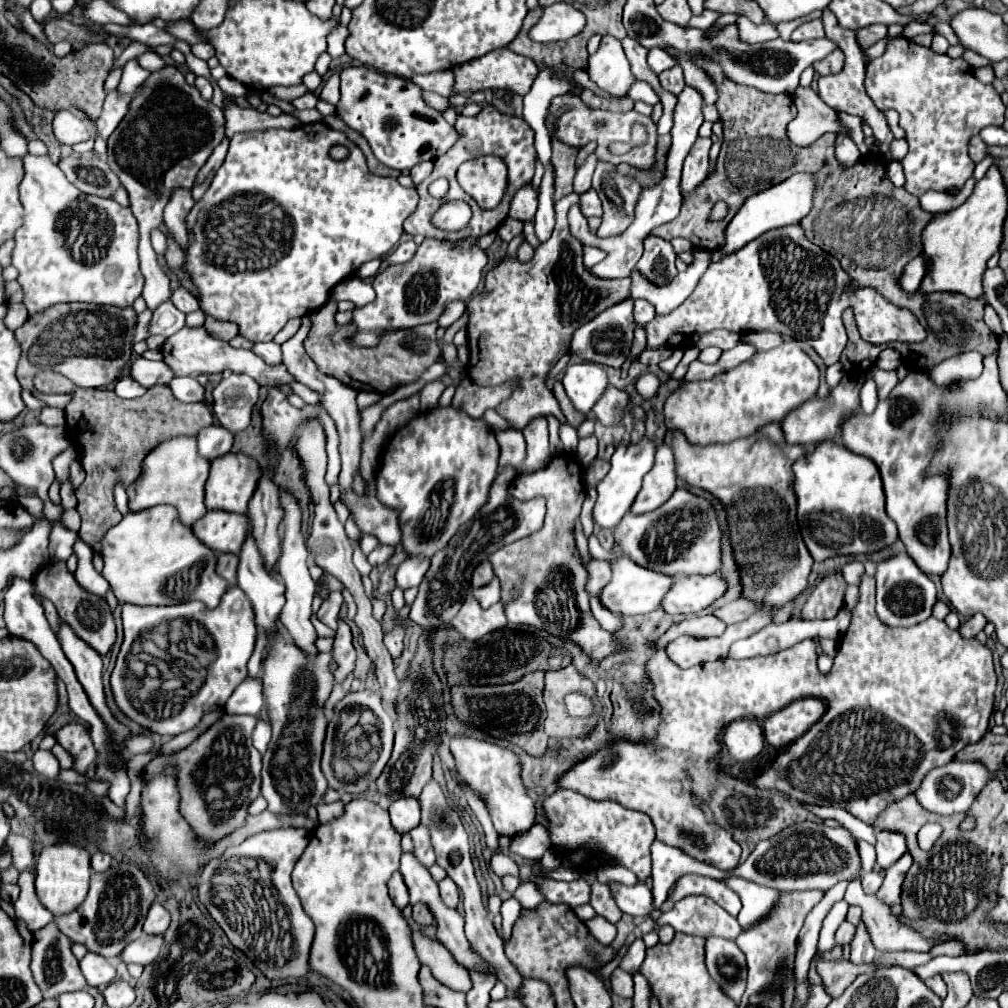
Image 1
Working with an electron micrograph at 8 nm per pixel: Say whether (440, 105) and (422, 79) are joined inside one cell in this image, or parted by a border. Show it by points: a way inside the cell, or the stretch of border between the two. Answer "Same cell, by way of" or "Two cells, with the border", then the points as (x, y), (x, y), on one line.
Two cells, with the border (424, 91), (431, 91), (437, 93), (438, 95), (448, 97)

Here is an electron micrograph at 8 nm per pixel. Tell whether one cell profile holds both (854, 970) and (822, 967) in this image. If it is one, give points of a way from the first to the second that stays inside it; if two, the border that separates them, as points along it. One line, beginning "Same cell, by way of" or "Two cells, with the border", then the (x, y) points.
Same cell, by way of (838, 971)

